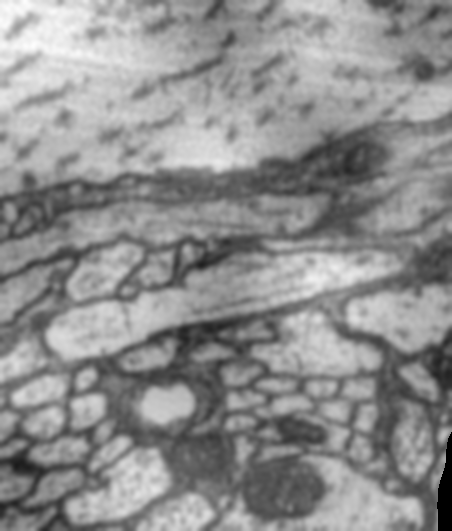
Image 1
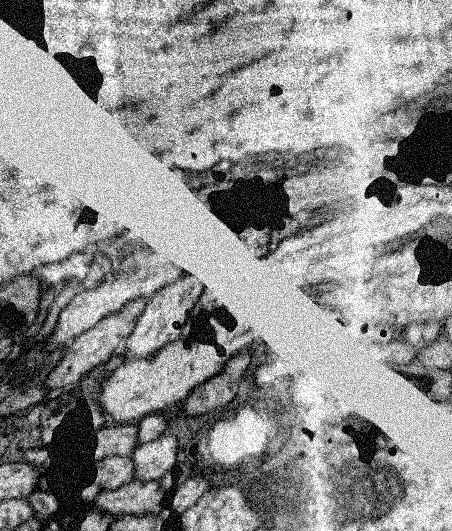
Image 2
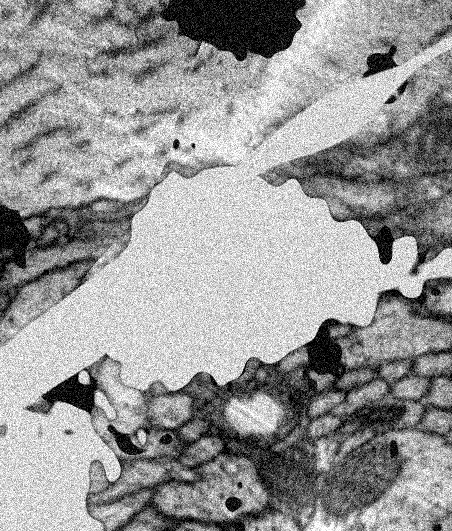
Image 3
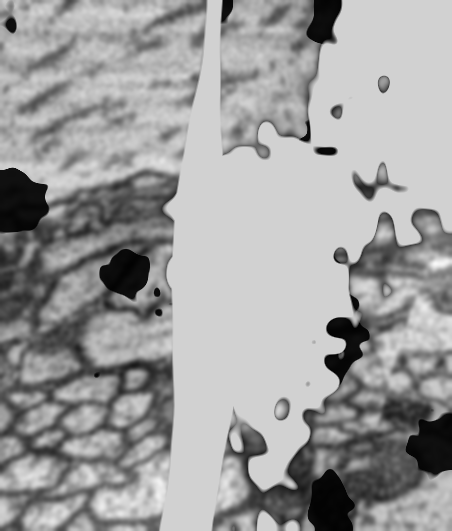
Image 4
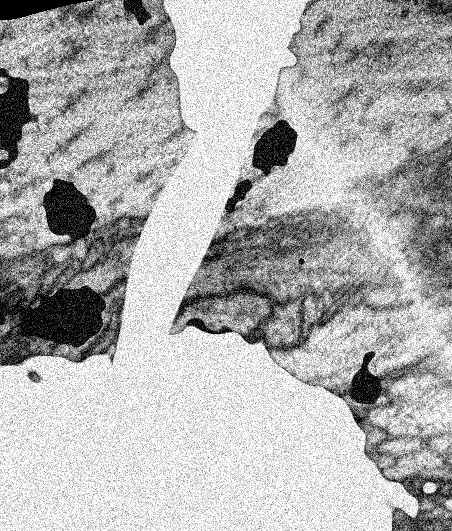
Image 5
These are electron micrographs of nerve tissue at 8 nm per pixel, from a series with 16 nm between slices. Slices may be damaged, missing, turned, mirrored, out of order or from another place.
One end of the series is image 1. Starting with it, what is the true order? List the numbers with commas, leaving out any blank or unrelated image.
1, 5, 2, 3, 4

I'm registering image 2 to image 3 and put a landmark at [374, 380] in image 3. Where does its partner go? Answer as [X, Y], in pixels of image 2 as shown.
[400, 342]

